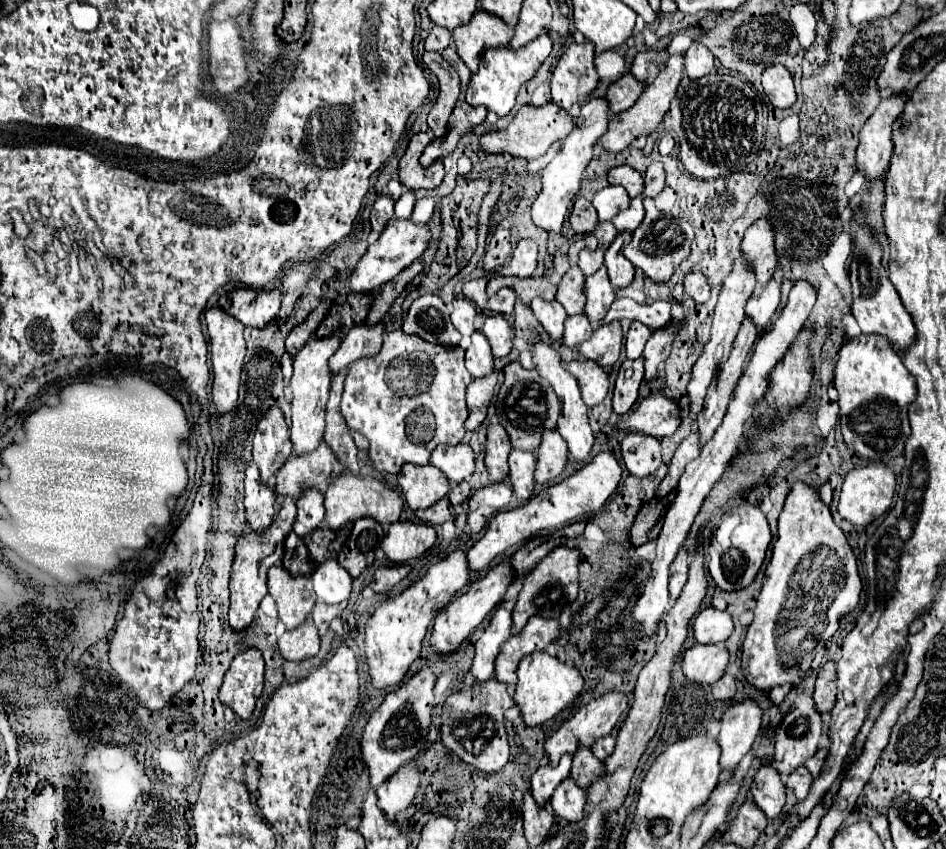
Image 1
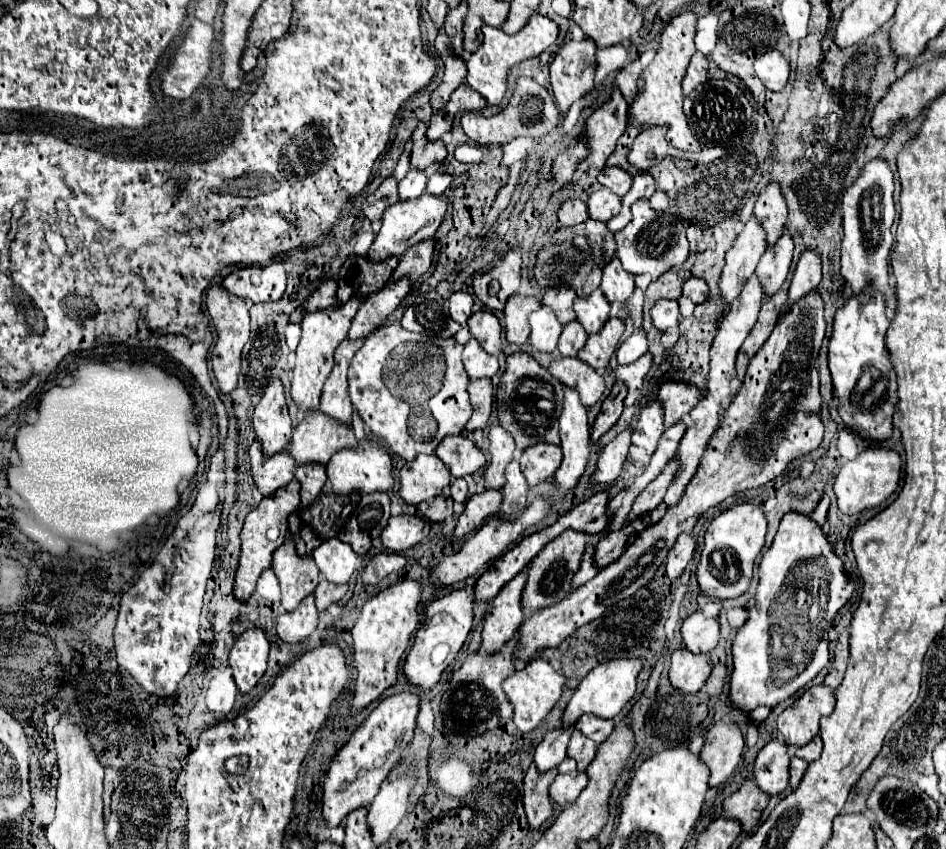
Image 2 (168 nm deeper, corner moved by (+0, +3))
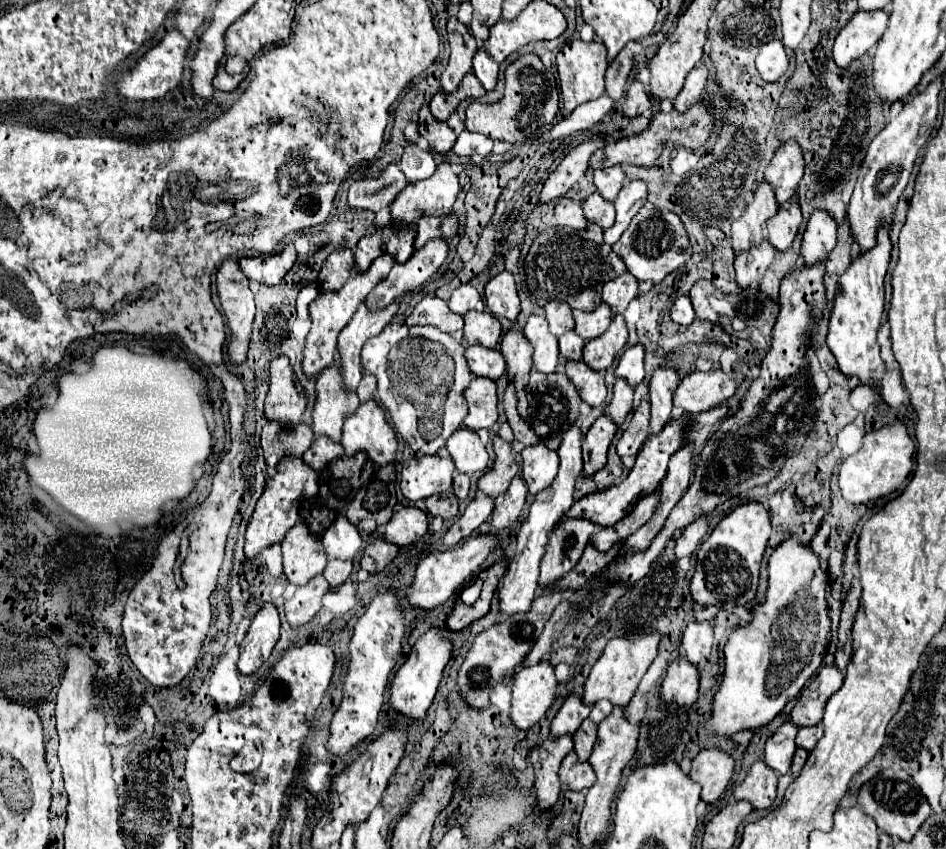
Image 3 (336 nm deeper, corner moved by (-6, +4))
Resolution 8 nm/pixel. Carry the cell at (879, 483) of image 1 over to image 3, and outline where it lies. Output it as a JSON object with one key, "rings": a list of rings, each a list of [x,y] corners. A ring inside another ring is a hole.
{"rings":[[[891,424],[873,432],[867,432],[863,438],[863,448],[845,458],[839,468],[839,488],[847,502],[851,504],[867,504],[871,500],[879,500],[895,492],[913,468],[913,440],[907,434],[903,424]]]}

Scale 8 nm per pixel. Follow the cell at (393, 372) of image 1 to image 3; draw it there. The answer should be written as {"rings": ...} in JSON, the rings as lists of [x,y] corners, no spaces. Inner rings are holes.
{"rings":[[[391,322],[381,334],[367,340],[361,352],[361,366],[377,378],[377,402],[389,414],[395,432],[413,452],[427,456],[437,454],[437,450],[445,446],[447,438],[463,424],[467,416],[465,390],[469,388],[473,374],[465,362],[465,346],[435,326],[407,326],[403,322]]]}

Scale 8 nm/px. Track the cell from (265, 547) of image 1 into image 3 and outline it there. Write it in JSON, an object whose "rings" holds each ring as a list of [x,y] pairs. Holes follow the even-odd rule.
{"rings":[[[283,458],[277,466],[277,474],[267,480],[263,496],[257,500],[255,512],[247,526],[247,542],[245,542],[245,556],[253,560],[257,554],[261,554],[265,548],[273,544],[281,544],[283,536],[295,526],[299,518],[299,506],[303,500],[309,500],[317,494],[317,478],[315,470],[309,466],[303,466],[301,458]]]}

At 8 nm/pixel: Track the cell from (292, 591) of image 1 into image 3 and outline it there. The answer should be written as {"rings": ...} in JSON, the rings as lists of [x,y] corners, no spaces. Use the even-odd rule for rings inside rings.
{"rings":[[[301,522],[285,534],[283,542],[283,570],[293,586],[305,586],[313,576],[325,570],[327,558],[323,554],[323,544],[317,540],[309,528]]]}

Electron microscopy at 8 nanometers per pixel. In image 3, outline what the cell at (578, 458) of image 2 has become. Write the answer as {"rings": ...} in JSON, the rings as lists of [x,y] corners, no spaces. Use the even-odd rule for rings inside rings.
{"rings":[[[573,424],[565,434],[563,434],[563,442],[557,450],[559,454],[559,474],[553,480],[553,484],[549,488],[545,488],[543,492],[539,492],[529,508],[529,516],[523,522],[519,534],[517,534],[517,550],[515,556],[509,562],[507,574],[503,578],[503,586],[499,588],[499,612],[501,616],[513,616],[519,612],[527,612],[531,610],[531,602],[535,600],[535,590],[539,588],[537,578],[539,578],[539,564],[541,558],[545,554],[545,546],[549,540],[551,530],[557,526],[557,522],[567,514],[567,510],[573,506],[573,492],[575,492],[575,480],[577,476],[583,474],[583,456],[581,456],[581,444],[583,444],[585,434],[581,432],[581,428],[577,424]]]}

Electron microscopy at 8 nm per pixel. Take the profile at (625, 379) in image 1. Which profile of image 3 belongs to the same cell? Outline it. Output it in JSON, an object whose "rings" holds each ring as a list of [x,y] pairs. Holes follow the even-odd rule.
{"rings":[[[607,414],[599,416],[591,430],[585,434],[583,440],[583,464],[585,464],[585,476],[597,472],[607,462],[607,450],[617,432],[617,424],[611,422]]]}

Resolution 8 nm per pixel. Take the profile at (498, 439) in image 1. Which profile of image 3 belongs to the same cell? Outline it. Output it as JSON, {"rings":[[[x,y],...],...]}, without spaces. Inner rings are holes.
{"rings":[[[495,436],[493,438],[493,448],[495,448],[495,454],[497,454],[495,464],[491,466],[489,472],[485,472],[479,478],[477,486],[487,496],[495,498],[499,494],[507,492],[507,486],[509,486],[511,478],[517,474],[519,464],[517,464],[517,458],[515,458],[511,442],[505,442],[501,436]]]}

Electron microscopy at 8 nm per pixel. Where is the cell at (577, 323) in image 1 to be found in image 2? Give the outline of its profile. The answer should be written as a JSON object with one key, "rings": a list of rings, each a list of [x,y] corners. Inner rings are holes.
{"rings":[[[571,321],[563,327],[563,333],[559,337],[559,343],[557,343],[557,349],[563,357],[575,357],[579,353],[579,349],[585,345],[587,341],[587,333],[585,329],[581,327],[581,323],[577,321]]]}

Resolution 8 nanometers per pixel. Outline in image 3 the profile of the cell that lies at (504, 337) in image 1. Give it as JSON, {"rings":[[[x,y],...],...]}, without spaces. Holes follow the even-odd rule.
{"rings":[[[469,310],[465,316],[465,340],[469,344],[481,344],[487,348],[497,348],[501,338],[501,322],[491,312]]]}

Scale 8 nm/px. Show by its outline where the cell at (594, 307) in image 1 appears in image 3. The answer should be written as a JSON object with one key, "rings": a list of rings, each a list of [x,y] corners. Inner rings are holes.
{"rings":[[[601,302],[593,312],[573,310],[573,318],[577,322],[575,332],[583,336],[585,340],[591,340],[591,338],[601,336],[611,324],[611,308],[607,306],[607,302]]]}

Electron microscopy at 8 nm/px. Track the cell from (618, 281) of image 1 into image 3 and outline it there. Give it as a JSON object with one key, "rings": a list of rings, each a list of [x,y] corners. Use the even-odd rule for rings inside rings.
{"rings":[[[629,272],[617,276],[615,280],[611,280],[603,286],[603,300],[607,300],[613,314],[623,314],[627,304],[635,296],[639,296],[639,282]]]}

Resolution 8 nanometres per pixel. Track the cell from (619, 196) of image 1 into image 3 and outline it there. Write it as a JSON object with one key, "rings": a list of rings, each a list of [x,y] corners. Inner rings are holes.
{"rings":[[[593,192],[585,202],[583,202],[583,212],[589,222],[599,224],[601,228],[609,228],[615,222],[615,206],[613,202],[605,200],[601,194]]]}

